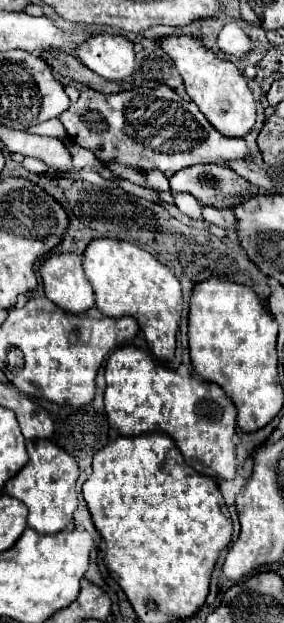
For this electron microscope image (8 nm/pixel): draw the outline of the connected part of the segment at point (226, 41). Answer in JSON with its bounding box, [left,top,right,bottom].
[218,23,262,57]

